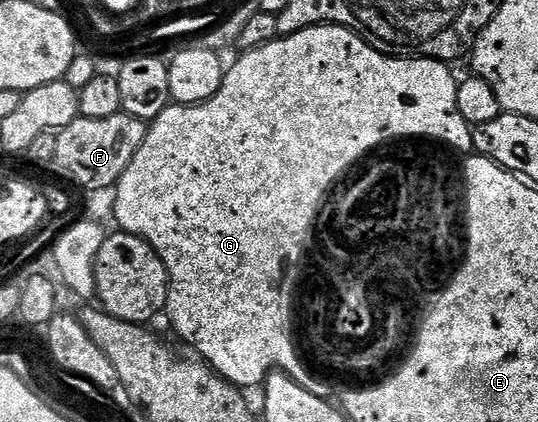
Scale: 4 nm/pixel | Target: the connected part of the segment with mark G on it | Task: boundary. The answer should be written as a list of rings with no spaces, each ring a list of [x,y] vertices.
[[[314,24],[311,28],[301,28],[298,32],[281,35],[277,39],[269,40],[266,44],[261,44],[258,48],[245,51],[243,55],[244,57],[233,68],[231,65],[225,71],[224,80],[220,83],[220,89],[206,103],[170,106],[166,110],[162,110],[162,114],[158,114],[158,118],[148,124],[146,142],[142,142],[142,150],[138,150],[138,154],[134,154],[134,162],[130,162],[130,166],[126,166],[122,178],[114,185],[114,193],[116,192],[116,220],[121,224],[119,227],[131,234],[131,236],[141,236],[166,266],[170,285],[166,316],[168,312],[169,318],[172,319],[173,330],[197,352],[193,353],[201,361],[206,362],[209,368],[214,369],[219,376],[224,377],[225,380],[230,381],[231,384],[236,385],[241,390],[249,390],[248,388],[256,387],[256,389],[259,389],[267,381],[269,374],[274,371],[296,372],[296,356],[292,356],[292,344],[288,344],[288,300],[284,293],[284,271],[286,270],[286,262],[295,252],[300,250],[300,244],[304,244],[304,236],[308,236],[308,224],[312,224],[312,212],[316,212],[316,204],[320,201],[320,192],[324,192],[324,188],[328,188],[328,184],[332,184],[332,176],[336,176],[336,172],[340,172],[340,168],[344,168],[344,164],[348,164],[348,160],[356,160],[356,156],[360,156],[360,152],[364,152],[364,148],[372,148],[372,144],[376,144],[376,140],[380,140],[384,136],[400,136],[400,132],[428,132],[428,136],[444,136],[444,140],[452,140],[452,144],[460,144],[460,148],[473,148],[473,125],[468,124],[466,118],[462,118],[462,114],[458,110],[458,80],[457,77],[452,77],[452,72],[448,69],[451,67],[445,61],[405,58],[399,54],[379,52],[377,48],[366,43],[362,37],[351,32],[349,28],[340,27],[339,24]]]

